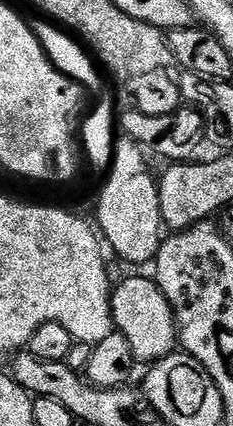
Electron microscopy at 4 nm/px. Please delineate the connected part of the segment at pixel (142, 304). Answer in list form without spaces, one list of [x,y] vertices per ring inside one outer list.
[[[138,276],[126,280],[123,284],[114,285],[111,293],[113,324],[116,333],[127,336],[127,344],[131,344],[131,356],[134,363],[152,364],[178,349],[177,316],[167,296],[163,296],[163,292],[152,277]]]

